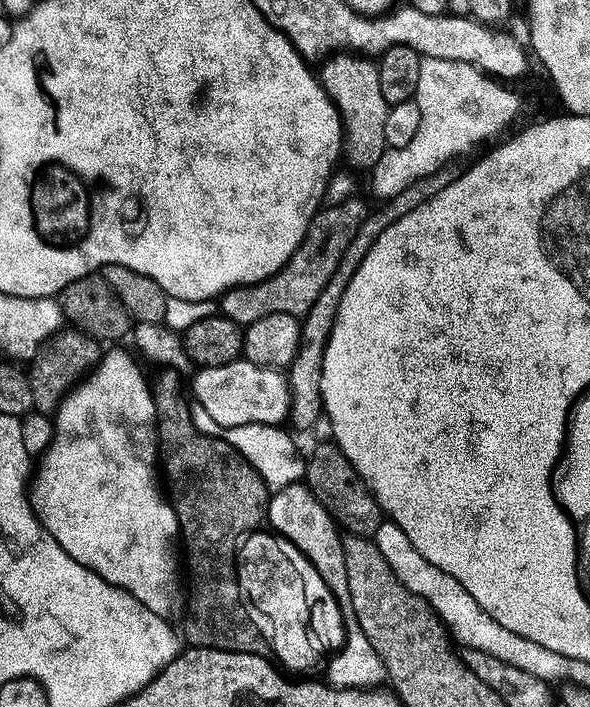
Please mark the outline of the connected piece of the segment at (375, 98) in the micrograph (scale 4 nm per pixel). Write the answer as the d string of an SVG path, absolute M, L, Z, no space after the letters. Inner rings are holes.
M336 54L323 61L319 69L318 79L324 85L329 98L336 103L336 108L344 119L344 139L346 141L346 160L353 164L351 167L375 169L376 164L383 159L389 146L386 140L386 120L390 111L389 104L382 96L382 85L379 82L380 69L371 59L359 54Z

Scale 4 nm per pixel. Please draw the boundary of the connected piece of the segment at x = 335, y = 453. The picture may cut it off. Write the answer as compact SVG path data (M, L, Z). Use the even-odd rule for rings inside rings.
M335 443L320 444L307 457L308 489L322 502L324 509L331 514L332 519L348 536L375 537L381 531L386 517L380 510L380 504L364 486L363 480L354 469L350 461L341 454Z

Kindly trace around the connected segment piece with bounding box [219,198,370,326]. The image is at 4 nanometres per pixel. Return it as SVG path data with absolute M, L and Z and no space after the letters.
M357 198L346 204L325 207L320 211L314 218L312 229L306 234L302 246L277 276L272 276L260 284L228 289L219 301L219 311L223 319L247 326L262 322L262 318L270 318L274 314L307 317L323 291L332 283L343 262L343 256L347 254L347 248L358 237L360 227L370 215L370 208L367 208L362 200Z

